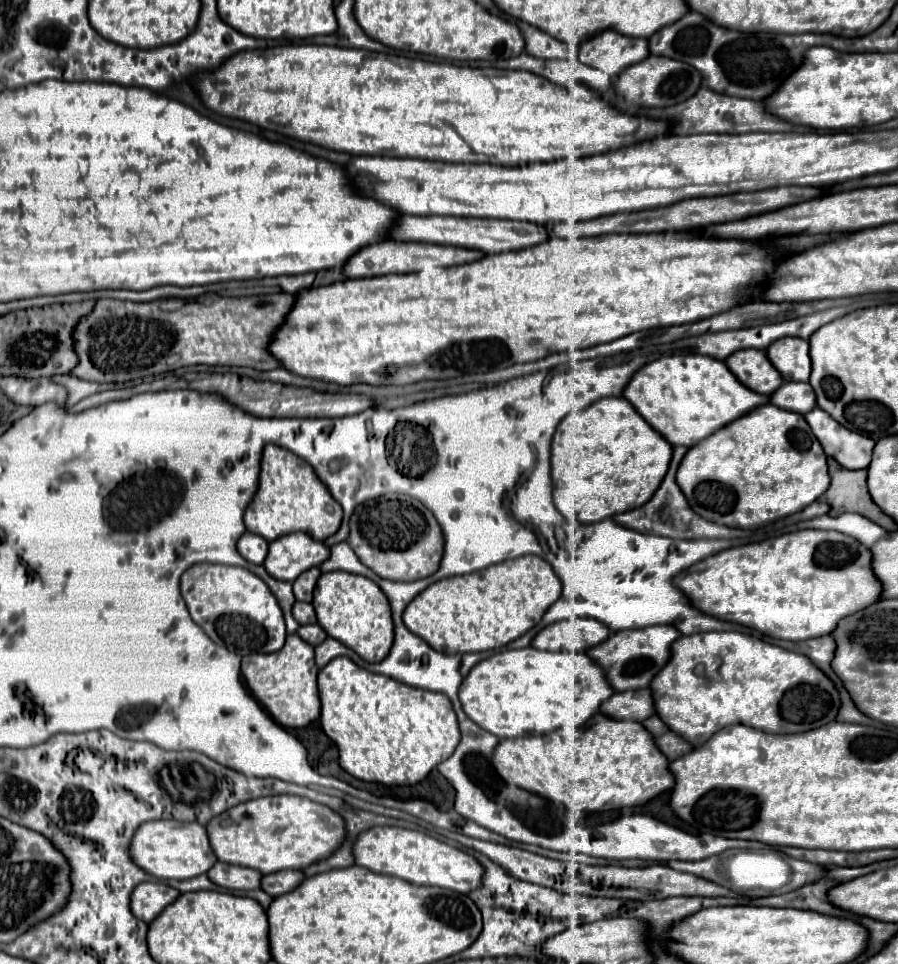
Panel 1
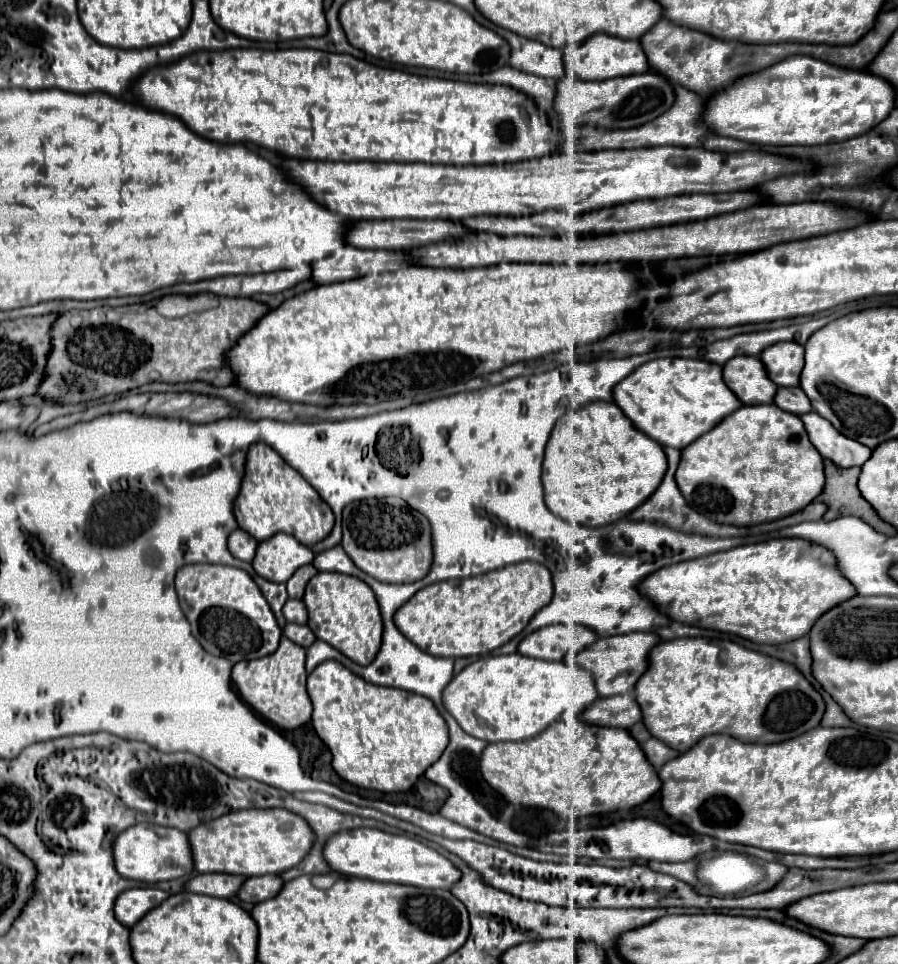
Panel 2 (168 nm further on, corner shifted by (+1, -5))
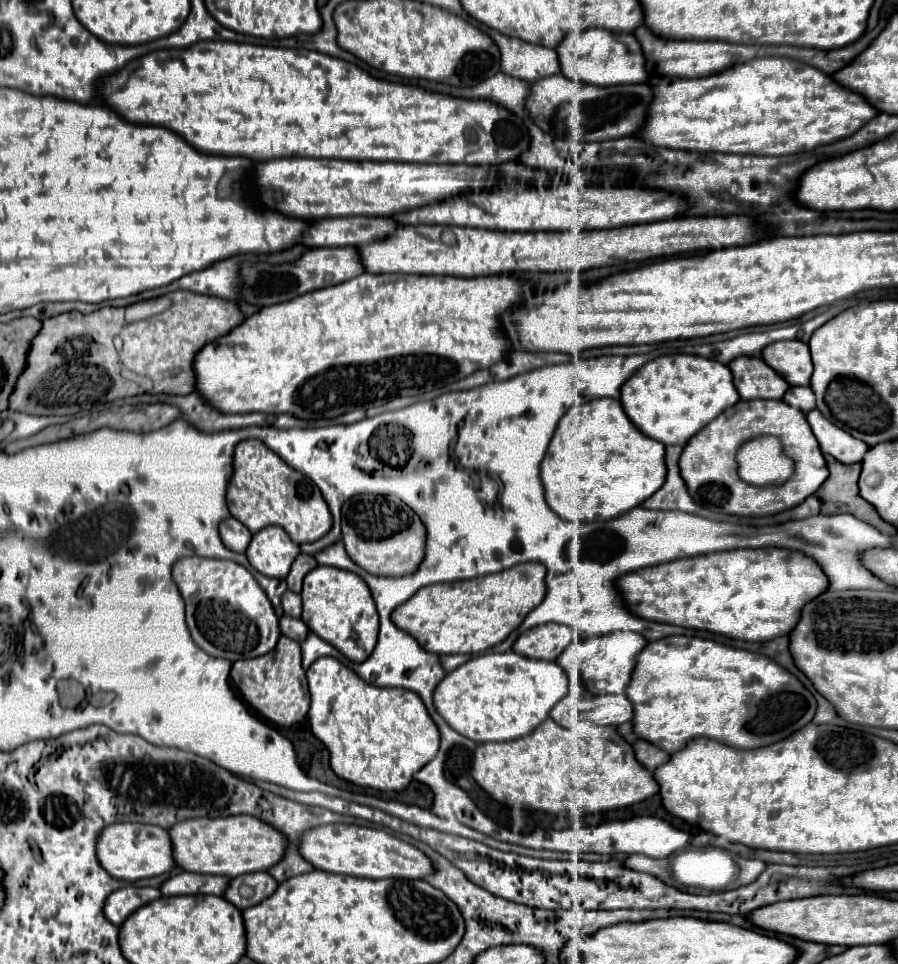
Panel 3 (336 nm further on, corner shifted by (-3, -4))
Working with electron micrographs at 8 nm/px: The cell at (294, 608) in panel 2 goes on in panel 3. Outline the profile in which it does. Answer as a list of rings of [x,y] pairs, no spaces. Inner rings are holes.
[[[285,591],[283,597],[281,597],[281,605],[283,605],[283,611],[291,617],[301,617],[301,597],[293,591]]]

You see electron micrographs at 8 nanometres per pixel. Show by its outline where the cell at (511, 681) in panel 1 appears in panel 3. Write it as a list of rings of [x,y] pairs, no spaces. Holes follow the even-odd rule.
[[[513,651],[477,655],[455,671],[447,673],[433,691],[433,705],[439,715],[467,739],[511,741],[529,735],[541,725],[551,707],[567,695],[569,675],[553,661],[521,657]]]

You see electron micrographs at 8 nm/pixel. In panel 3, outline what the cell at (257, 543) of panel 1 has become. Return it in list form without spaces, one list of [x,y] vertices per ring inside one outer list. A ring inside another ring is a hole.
[[[227,517],[221,521],[219,535],[221,535],[223,545],[237,553],[245,553],[249,541],[251,541],[251,533],[235,517]]]

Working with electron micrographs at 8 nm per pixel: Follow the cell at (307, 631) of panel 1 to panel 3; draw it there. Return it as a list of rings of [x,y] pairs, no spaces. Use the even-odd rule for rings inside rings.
[[[283,615],[279,619],[279,627],[281,627],[281,633],[289,639],[295,639],[295,641],[305,641],[309,629],[307,625],[301,621],[301,619],[295,619],[295,617],[289,617],[289,615]]]

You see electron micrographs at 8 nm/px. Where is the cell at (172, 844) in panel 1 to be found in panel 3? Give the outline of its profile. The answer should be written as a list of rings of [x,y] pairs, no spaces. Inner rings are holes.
[[[113,823],[105,827],[97,837],[97,861],[111,877],[123,881],[139,881],[175,869],[169,833],[157,825],[141,823]]]

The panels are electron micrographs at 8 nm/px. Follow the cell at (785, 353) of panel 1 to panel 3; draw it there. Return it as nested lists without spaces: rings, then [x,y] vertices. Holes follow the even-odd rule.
[[[777,341],[765,347],[765,363],[777,371],[789,385],[809,385],[813,363],[809,345],[801,341]]]

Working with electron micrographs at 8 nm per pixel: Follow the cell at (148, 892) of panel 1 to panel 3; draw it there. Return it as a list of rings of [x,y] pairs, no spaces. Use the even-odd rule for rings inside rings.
[[[129,885],[129,887],[121,887],[109,895],[105,899],[103,911],[105,911],[105,917],[113,925],[121,925],[135,909],[139,909],[141,905],[147,905],[159,897],[161,897],[159,889]]]

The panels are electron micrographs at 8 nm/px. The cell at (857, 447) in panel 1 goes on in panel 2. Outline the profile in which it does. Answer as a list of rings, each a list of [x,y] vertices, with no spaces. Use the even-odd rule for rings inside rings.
[[[811,410],[805,416],[801,416],[801,420],[805,424],[805,430],[813,446],[821,452],[823,458],[829,458],[835,466],[853,468],[853,466],[863,466],[869,460],[871,456],[869,448],[837,432],[837,428],[833,428],[829,420],[817,416],[817,412]]]

